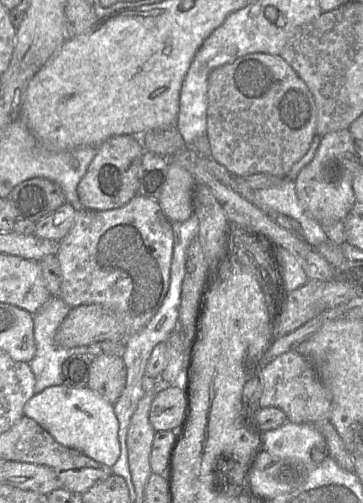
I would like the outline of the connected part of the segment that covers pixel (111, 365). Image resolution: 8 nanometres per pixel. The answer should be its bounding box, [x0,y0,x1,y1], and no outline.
[87,355,126,405]

